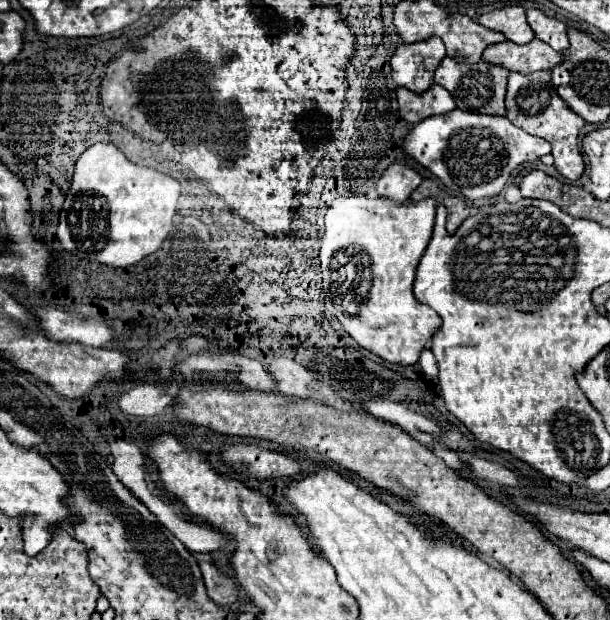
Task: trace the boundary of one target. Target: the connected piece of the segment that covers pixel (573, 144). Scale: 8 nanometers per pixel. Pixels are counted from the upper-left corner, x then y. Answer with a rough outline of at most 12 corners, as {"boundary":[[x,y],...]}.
{"boundary":[[551,72],[509,74],[507,118],[551,142],[555,168],[579,180],[585,120]]}

